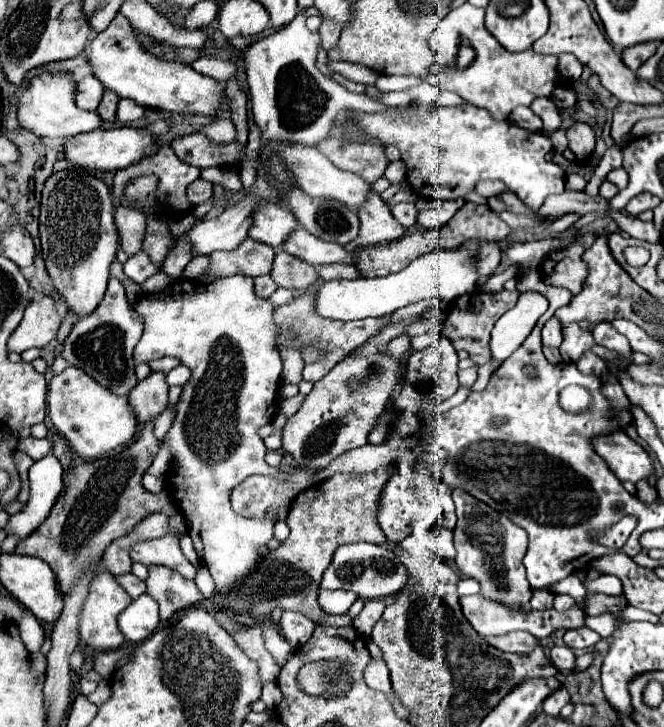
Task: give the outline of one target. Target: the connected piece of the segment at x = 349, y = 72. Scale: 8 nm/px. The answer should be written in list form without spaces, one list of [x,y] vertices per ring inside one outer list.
[[[326,61],[328,69],[334,71],[334,73],[340,73],[344,75],[346,79],[350,81],[356,81],[356,83],[364,83],[364,85],[374,85],[378,73],[364,67],[364,65],[356,65],[356,63],[348,63],[348,61]]]

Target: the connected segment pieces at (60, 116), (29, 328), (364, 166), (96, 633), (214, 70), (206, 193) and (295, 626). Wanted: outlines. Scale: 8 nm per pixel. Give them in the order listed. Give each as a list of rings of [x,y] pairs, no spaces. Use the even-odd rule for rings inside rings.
[[[40,73],[30,81],[28,95],[22,99],[18,107],[18,119],[24,129],[32,131],[38,137],[50,137],[50,139],[66,139],[76,137],[80,133],[88,133],[100,127],[102,119],[96,111],[92,115],[88,111],[82,111],[74,103],[76,95],[76,83],[72,75],[52,75],[52,73]]]
[[[50,297],[32,301],[24,311],[24,319],[8,339],[8,351],[24,353],[30,347],[46,347],[56,337],[58,327],[60,315],[56,313],[54,301]]]
[[[332,135],[316,145],[338,169],[356,173],[368,183],[380,179],[388,167],[384,147],[376,143],[352,143],[344,137]]]
[[[100,571],[96,573],[92,585],[90,585],[90,595],[88,601],[82,609],[80,615],[80,637],[86,645],[90,645],[96,651],[112,651],[122,647],[122,643],[126,641],[122,631],[118,629],[118,615],[132,603],[132,597],[116,583],[114,575],[110,575],[108,571]]]
[[[200,57],[198,61],[192,63],[192,67],[196,71],[208,73],[210,77],[218,79],[218,81],[226,81],[230,77],[234,77],[236,73],[236,65],[230,61],[222,61],[222,59],[214,59],[214,57]]]
[[[196,179],[190,187],[188,187],[188,199],[192,205],[200,205],[204,203],[206,199],[212,197],[212,183],[210,181],[204,181],[204,179]]]
[[[284,611],[280,627],[282,627],[282,635],[286,637],[286,641],[294,649],[298,649],[312,637],[316,623],[310,621],[308,617],[304,617],[304,615],[294,613],[294,611]]]

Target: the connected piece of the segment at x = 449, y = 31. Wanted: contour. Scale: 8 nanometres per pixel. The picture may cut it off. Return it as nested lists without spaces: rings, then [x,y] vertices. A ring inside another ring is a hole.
[[[464,3],[452,9],[432,33],[432,51],[440,63],[440,89],[448,89],[464,97],[466,103],[476,103],[476,107],[484,107],[492,111],[496,119],[506,119],[510,111],[520,105],[532,105],[536,97],[550,97],[554,87],[558,87],[558,57],[556,55],[540,55],[532,49],[522,53],[506,51],[494,35],[484,25],[484,9]],[[470,49],[474,57],[468,65],[462,65],[460,51]]]

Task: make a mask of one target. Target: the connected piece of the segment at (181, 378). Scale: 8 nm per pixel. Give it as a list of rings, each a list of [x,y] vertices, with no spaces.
[[[180,365],[180,367],[172,369],[172,371],[166,375],[166,383],[168,383],[168,385],[184,385],[188,379],[190,379],[190,369],[188,369],[186,365]]]

